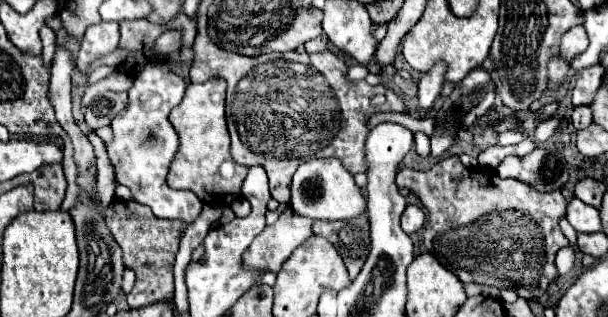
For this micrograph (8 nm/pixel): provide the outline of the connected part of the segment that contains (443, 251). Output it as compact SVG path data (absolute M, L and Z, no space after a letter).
M449 156L427 172L401 168L397 172L397 186L407 186L421 198L427 210L423 244L463 284L475 282L495 286L499 290L515 288L521 298L535 300L545 294L553 280L557 280L559 272L555 268L555 254L569 244L559 228L559 218L565 216L567 208L561 190L539 192L525 182L499 178L493 168L465 168L459 156Z

